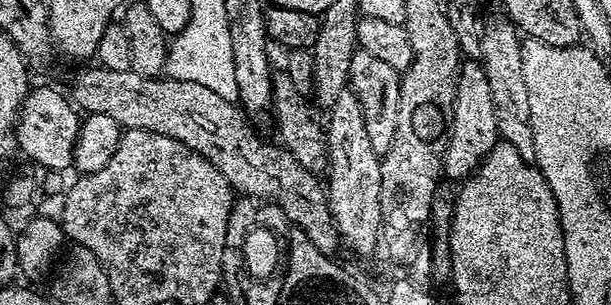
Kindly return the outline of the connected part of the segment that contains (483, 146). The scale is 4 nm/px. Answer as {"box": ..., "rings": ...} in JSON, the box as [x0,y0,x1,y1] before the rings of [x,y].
{"box":[443,60,500,183],"rings":[[[464,60],[459,66],[459,75],[455,83],[455,110],[451,120],[451,135],[443,152],[443,173],[451,176],[455,183],[462,182],[478,169],[479,164],[487,158],[489,151],[498,145],[500,140],[497,114],[493,112],[493,95],[489,91],[489,79],[485,79],[485,71],[480,62]]]}

